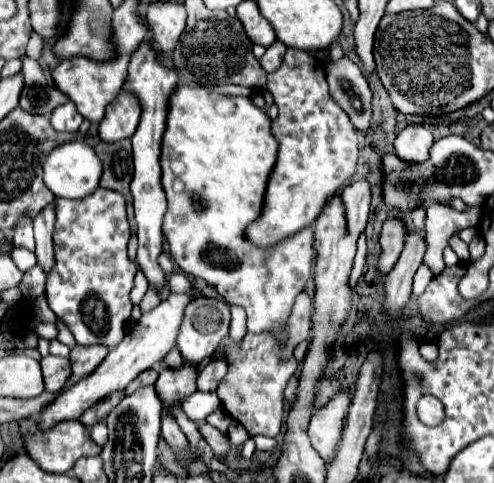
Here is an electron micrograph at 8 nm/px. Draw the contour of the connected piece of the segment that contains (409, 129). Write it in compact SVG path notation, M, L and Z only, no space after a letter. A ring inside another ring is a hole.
M407 124L405 130L401 130L395 136L395 152L403 160L427 160L427 152L433 144L433 134L423 124Z

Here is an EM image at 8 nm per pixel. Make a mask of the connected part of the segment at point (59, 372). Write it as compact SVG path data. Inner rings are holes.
M51 354L41 360L41 370L43 370L43 382L47 392L59 392L61 388L65 388L71 376L69 358L59 358Z

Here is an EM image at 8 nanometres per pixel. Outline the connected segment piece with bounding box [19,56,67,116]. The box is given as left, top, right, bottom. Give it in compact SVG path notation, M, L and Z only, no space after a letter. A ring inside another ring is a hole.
M23 56L23 74L25 74L25 88L21 92L19 106L25 112L37 116L51 116L51 112L57 106L67 102L67 96L63 96L51 82L47 82L39 64L27 56Z

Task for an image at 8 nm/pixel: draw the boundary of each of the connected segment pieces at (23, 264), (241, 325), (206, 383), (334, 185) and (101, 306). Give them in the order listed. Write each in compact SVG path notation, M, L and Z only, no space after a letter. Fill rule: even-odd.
M15 248L13 262L17 264L17 268L19 268L19 270L29 270L29 268L33 268L33 266L37 264L35 254L33 254L33 252L29 252L29 250L25 250L25 248Z
M229 306L229 310L231 310L231 330L229 330L229 336L231 336L231 340L235 344L241 344L241 340L247 334L247 330L245 330L245 318L247 316L245 316L243 308L239 308L239 306Z
M213 358L209 360L209 364L205 364L205 368L201 370L199 378L197 378L197 390L201 392L213 392L219 384L219 380L225 376L227 372L227 362L225 358Z
M287 48L283 66L267 76L267 90L279 108L277 122L271 124L279 150L267 180L261 216L245 228L245 240L259 248L271 248L313 226L325 204L351 182L359 158L357 130L331 100L323 64L313 54Z
M97 188L93 194L81 198L81 200L67 200L57 198L55 200L55 268L51 270L47 278L47 302L51 310L57 314L59 320L63 320L69 330L73 332L79 346L107 346L115 348L125 332L125 322L131 316L131 300L129 292L133 288L133 278L137 272L137 264L129 260L127 256L127 242L129 242L129 222L125 212L125 198L119 192Z

